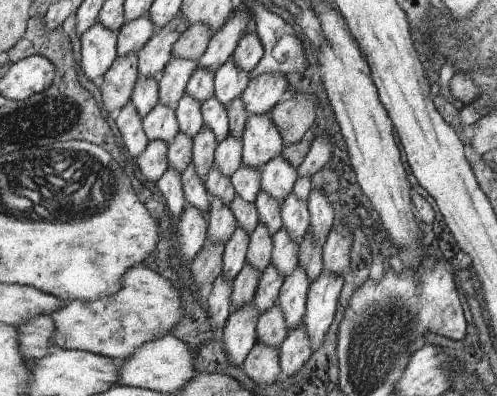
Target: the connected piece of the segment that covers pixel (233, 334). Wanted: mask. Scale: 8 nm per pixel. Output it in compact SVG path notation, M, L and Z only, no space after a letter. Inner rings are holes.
M254 302L242 306L229 314L223 327L223 341L229 360L235 366L241 366L247 354L256 344L256 325L260 312Z

